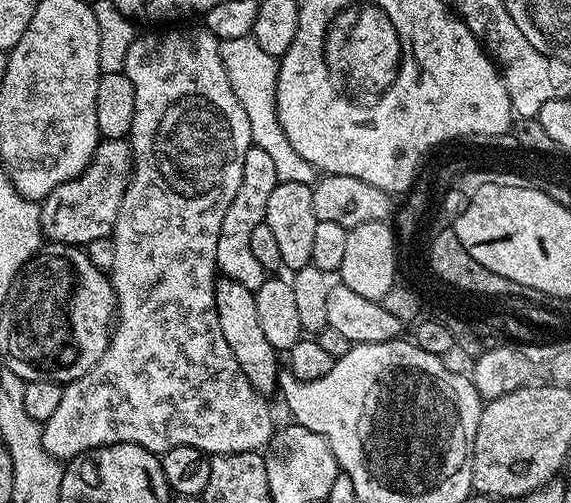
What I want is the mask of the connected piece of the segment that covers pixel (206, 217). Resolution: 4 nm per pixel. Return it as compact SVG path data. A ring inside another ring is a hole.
M168 26L165 32L148 32L137 35L136 41L130 45L126 52L126 62L124 63L124 73L126 78L130 78L130 83L134 85L134 126L130 133L130 143L132 146L132 177L128 180L128 189L122 198L122 206L118 210L118 218L112 227L112 235L110 239L114 242L114 266L110 273L112 281L112 289L116 295L116 311L114 313L114 327L112 329L112 337L108 339L108 349L106 354L102 354L102 358L98 358L96 365L88 371L85 376L78 378L74 382L64 385L64 393L60 404L54 410L54 414L50 414L50 418L43 421L42 427L42 445L46 448L50 455L56 460L67 462L72 460L78 454L88 452L92 448L101 448L107 444L137 444L146 450L157 454L163 454L174 450L174 446L194 446L198 450L209 453L212 456L225 456L226 454L238 454L239 452L260 452L267 449L268 444L272 441L274 431L274 423L272 424L272 412L268 409L268 404L263 395L254 390L254 386L250 382L250 378L246 378L246 374L242 374L242 370L238 366L237 360L234 359L234 353L230 351L230 345L227 344L226 338L222 338L222 326L218 326L218 310L214 302L214 294L216 293L216 281L218 279L218 269L216 266L216 255L218 254L218 234L222 230L222 218L226 218L226 210L230 207L230 202L234 202L234 194L238 194L238 186L242 186L242 162L246 162L246 150L253 147L252 135L250 134L250 121L246 119L246 110L242 110L242 102L238 102L238 98L234 98L234 90L230 86L230 78L226 78L226 66L222 66L222 54L220 53L220 41L214 34L210 34L210 30L203 26L197 28L176 28L180 26Z

